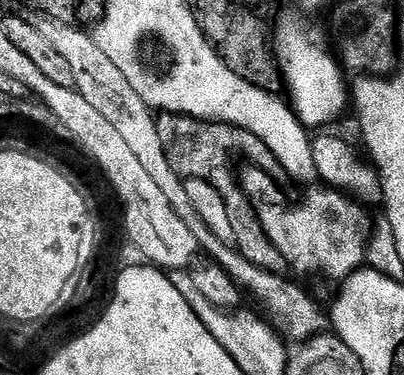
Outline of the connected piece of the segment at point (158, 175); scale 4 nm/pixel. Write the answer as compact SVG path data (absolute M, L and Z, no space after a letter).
M40 17L36 21L36 26L41 36L44 36L45 40L68 61L69 68L73 71L75 90L116 127L124 141L128 143L128 147L138 157L138 161L142 163L142 167L146 169L146 173L162 191L165 200L169 200L173 212L177 212L177 216L185 220L185 228L193 232L202 253L210 261L225 268L225 272L229 272L229 276L240 290L250 297L252 294L267 309L266 317L274 323L280 335L288 339L295 338L291 340L300 343L324 333L329 326L328 315L297 283L290 282L283 274L274 274L265 268L257 268L257 264L245 260L245 256L241 256L234 246L225 245L221 240L217 240L217 236L213 236L213 232L209 232L209 228L205 228L205 222L201 220L201 216L197 216L193 204L189 201L189 194L185 192L184 179L173 171L172 165L168 162L160 133L157 132L158 119L154 111L134 91L129 80L118 70L117 64L114 64L113 60L98 47L95 38L82 27L63 24L52 18Z

